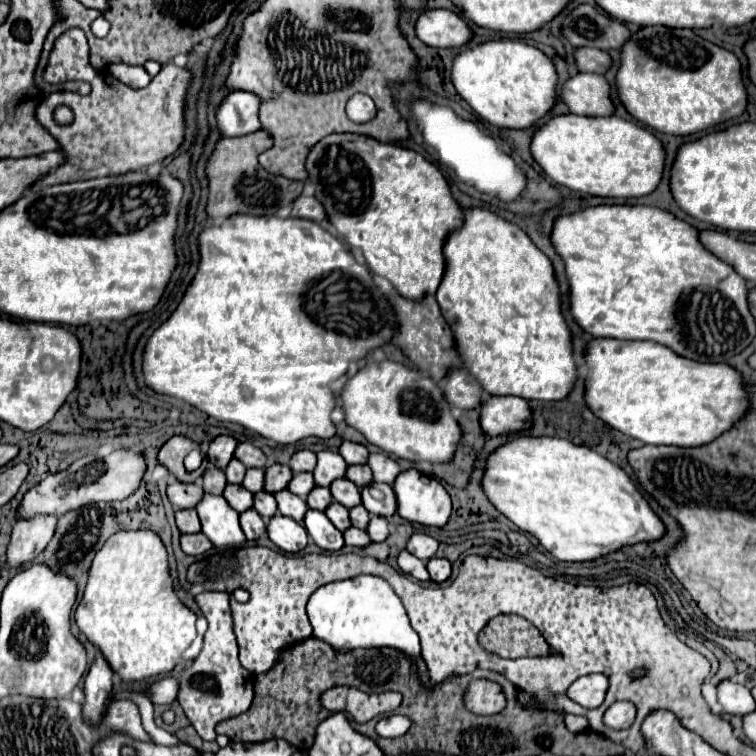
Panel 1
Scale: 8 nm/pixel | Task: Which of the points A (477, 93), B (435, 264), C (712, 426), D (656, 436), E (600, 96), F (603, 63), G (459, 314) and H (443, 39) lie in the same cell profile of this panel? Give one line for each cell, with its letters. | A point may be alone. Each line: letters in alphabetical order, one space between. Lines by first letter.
A
B
C D
E
F
G
H

